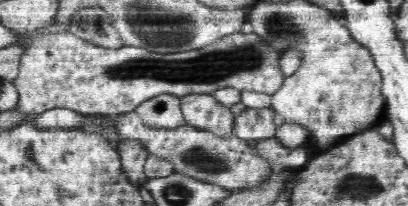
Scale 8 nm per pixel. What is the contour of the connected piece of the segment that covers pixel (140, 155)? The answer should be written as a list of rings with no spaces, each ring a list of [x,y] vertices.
[[[139,139],[121,140],[117,143],[117,149],[123,162],[124,173],[128,174],[129,181],[139,187],[143,186],[147,179],[144,174],[144,163],[150,154],[147,146]]]

